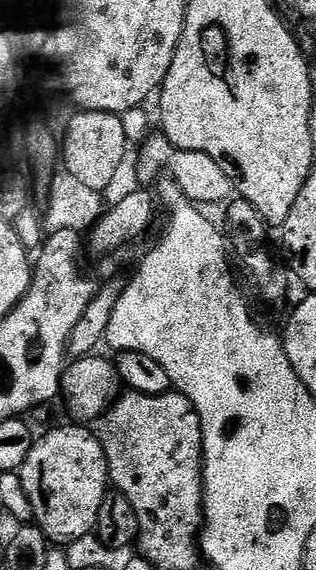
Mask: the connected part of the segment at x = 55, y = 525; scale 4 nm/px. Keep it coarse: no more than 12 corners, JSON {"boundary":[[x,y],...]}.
{"boundary":[[68,424],[20,468],[54,547],[93,534],[110,493],[100,437]]}

